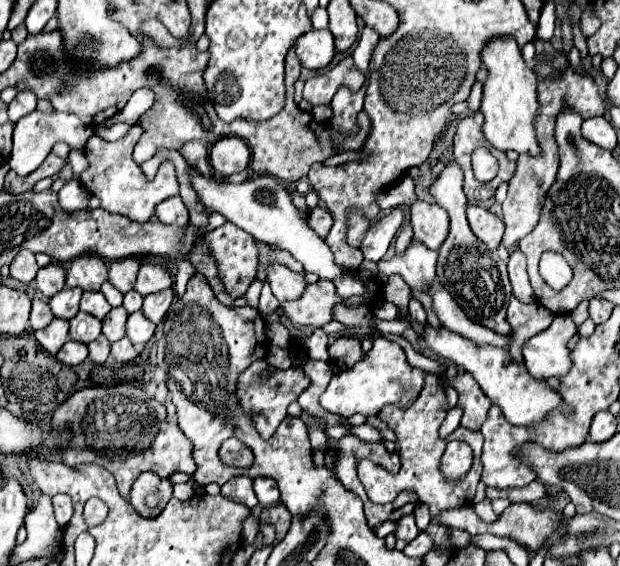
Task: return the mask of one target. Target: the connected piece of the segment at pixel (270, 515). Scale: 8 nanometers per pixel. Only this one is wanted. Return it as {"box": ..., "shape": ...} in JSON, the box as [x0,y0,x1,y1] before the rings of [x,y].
{"box":[260,503,292,543],"shape":[[[276,503],[270,509],[262,509],[262,513],[260,513],[260,523],[262,525],[270,523],[270,525],[276,527],[276,543],[280,543],[284,539],[284,535],[288,533],[290,521],[292,521],[292,515],[284,507],[284,503]]]}

